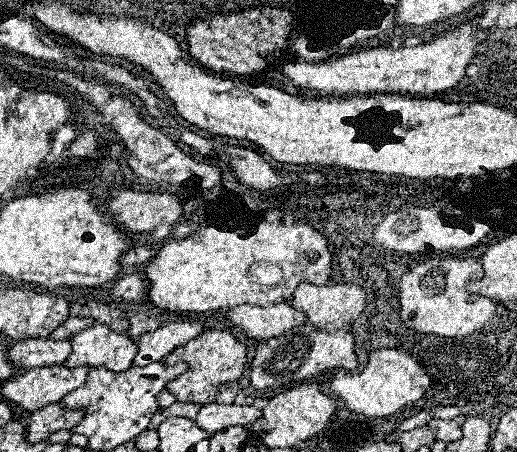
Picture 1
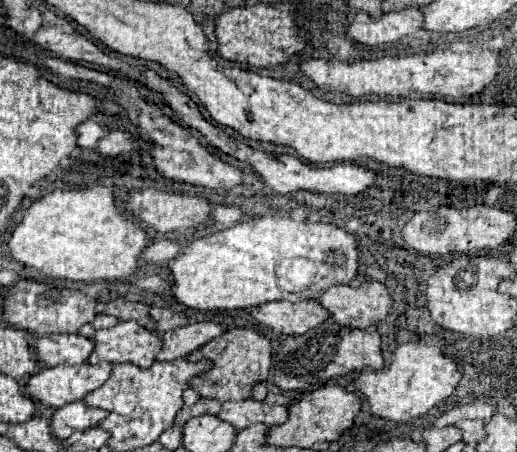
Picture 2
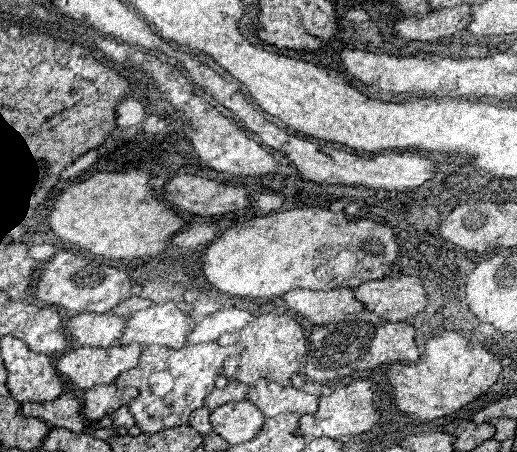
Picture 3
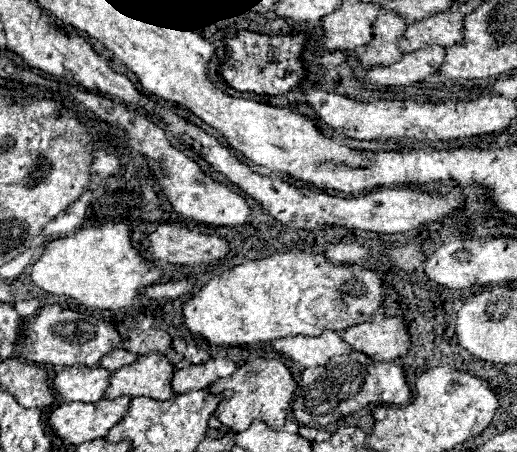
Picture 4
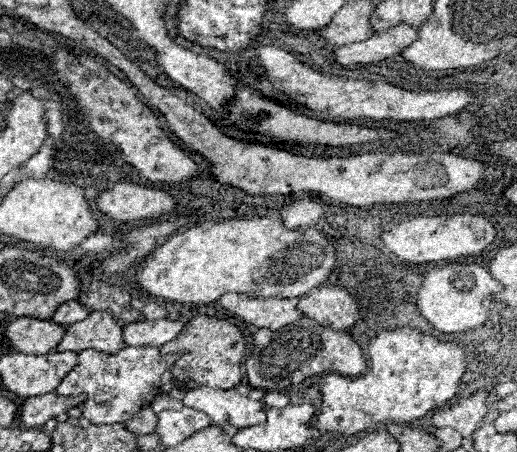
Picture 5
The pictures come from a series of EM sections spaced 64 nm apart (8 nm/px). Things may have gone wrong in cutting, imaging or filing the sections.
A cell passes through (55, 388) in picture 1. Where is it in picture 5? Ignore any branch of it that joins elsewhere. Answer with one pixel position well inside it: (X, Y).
(27, 376)

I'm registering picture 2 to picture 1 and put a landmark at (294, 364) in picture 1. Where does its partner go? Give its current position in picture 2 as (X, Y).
(324, 363)

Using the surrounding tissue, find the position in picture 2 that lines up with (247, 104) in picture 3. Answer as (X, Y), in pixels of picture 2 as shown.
(196, 119)

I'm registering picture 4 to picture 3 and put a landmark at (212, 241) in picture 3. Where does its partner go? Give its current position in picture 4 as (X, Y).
(203, 289)

